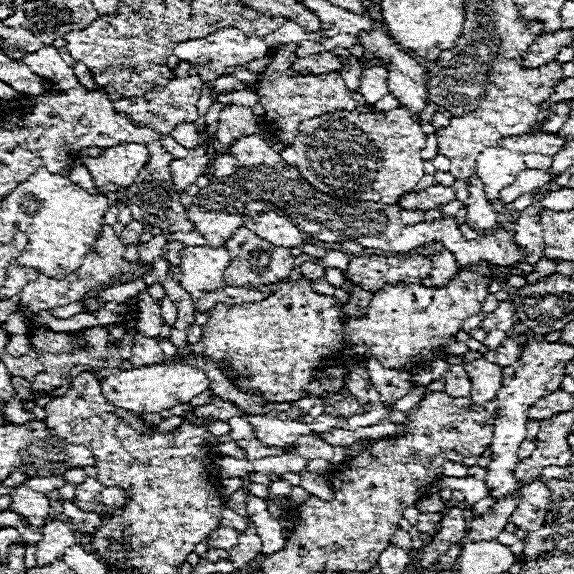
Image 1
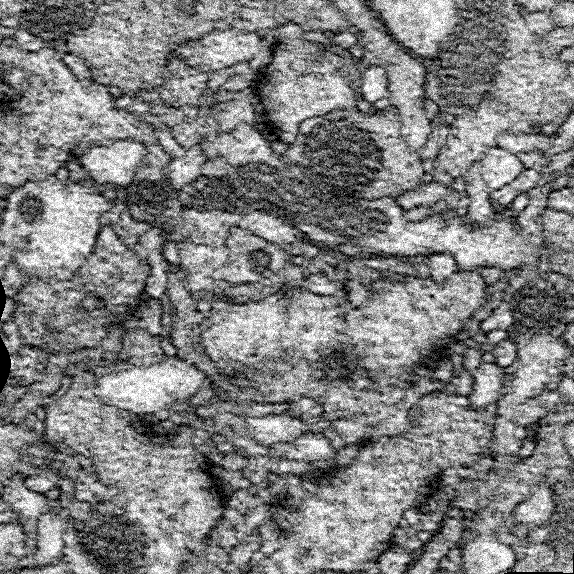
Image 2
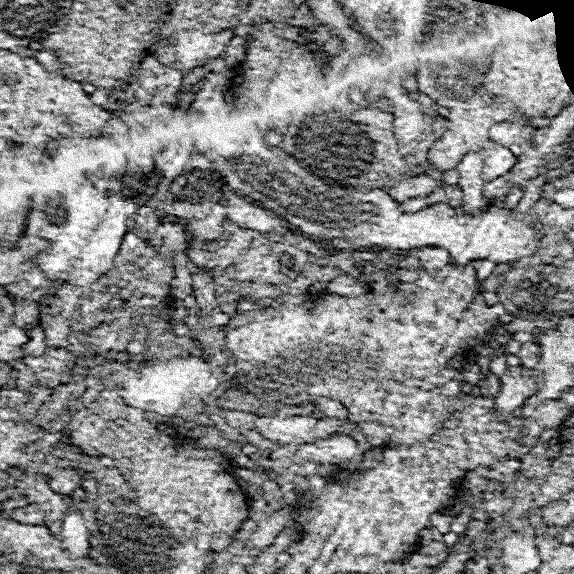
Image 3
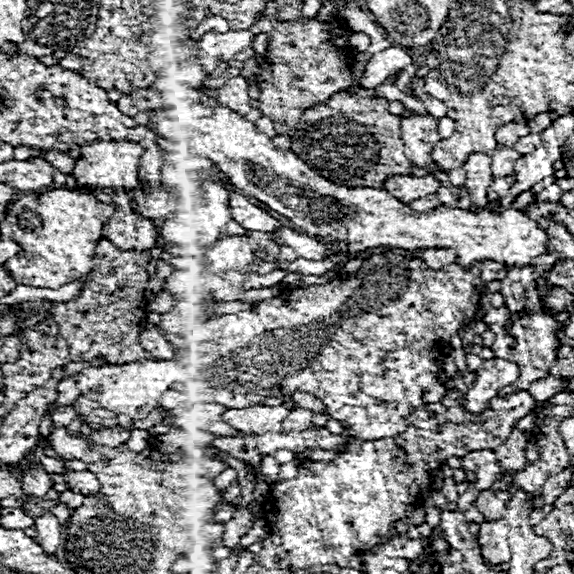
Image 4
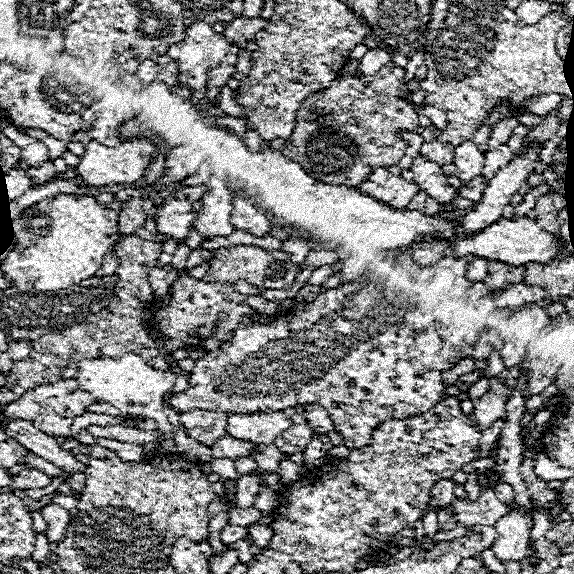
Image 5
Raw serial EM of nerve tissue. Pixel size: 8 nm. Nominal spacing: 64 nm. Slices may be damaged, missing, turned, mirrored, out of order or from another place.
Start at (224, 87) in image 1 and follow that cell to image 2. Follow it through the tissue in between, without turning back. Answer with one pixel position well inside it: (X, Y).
(235, 85)

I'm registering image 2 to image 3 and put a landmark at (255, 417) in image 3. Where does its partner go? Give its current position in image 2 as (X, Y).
(229, 415)

